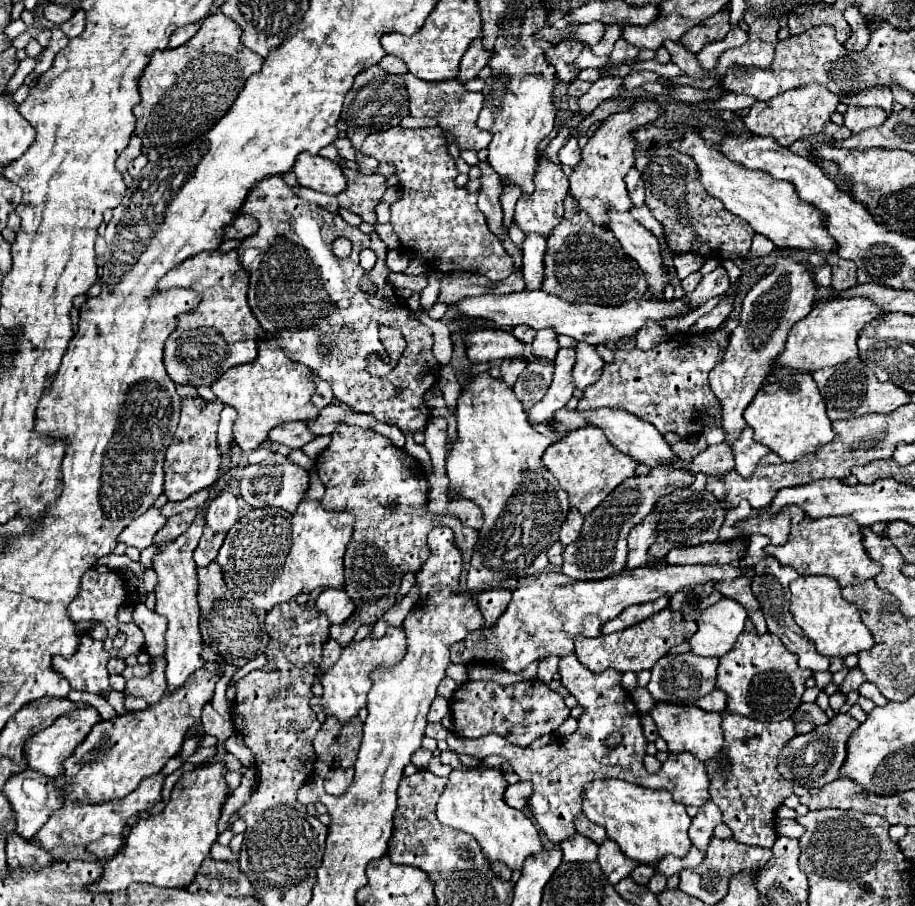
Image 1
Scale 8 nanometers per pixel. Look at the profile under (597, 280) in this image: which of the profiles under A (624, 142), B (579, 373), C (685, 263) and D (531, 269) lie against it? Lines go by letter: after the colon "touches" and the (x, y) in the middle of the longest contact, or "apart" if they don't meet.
A: touches (585, 213)
B: apart
C: apart
D: touches (543, 263)

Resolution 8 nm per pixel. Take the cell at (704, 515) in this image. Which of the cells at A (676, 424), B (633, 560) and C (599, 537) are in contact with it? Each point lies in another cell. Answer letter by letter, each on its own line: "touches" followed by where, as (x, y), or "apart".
A: apart
B: touches (655, 534)
C: touches (668, 494)

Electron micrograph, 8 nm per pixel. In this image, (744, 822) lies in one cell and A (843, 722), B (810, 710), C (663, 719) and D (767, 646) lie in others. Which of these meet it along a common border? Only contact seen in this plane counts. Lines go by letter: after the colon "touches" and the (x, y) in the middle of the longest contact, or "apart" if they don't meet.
A: touches (777, 765)
B: touches (794, 726)
C: touches (723, 753)
D: touches (756, 718)

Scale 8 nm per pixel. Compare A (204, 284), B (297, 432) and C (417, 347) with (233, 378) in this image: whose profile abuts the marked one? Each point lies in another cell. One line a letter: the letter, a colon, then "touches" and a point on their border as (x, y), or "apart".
A: touches (241, 363)
B: touches (279, 423)
C: touches (293, 359)

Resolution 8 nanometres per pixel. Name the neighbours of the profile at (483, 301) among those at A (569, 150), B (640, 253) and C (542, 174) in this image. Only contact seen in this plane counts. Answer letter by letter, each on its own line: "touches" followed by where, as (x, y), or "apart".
A: apart
B: touches (654, 297)
C: apart

